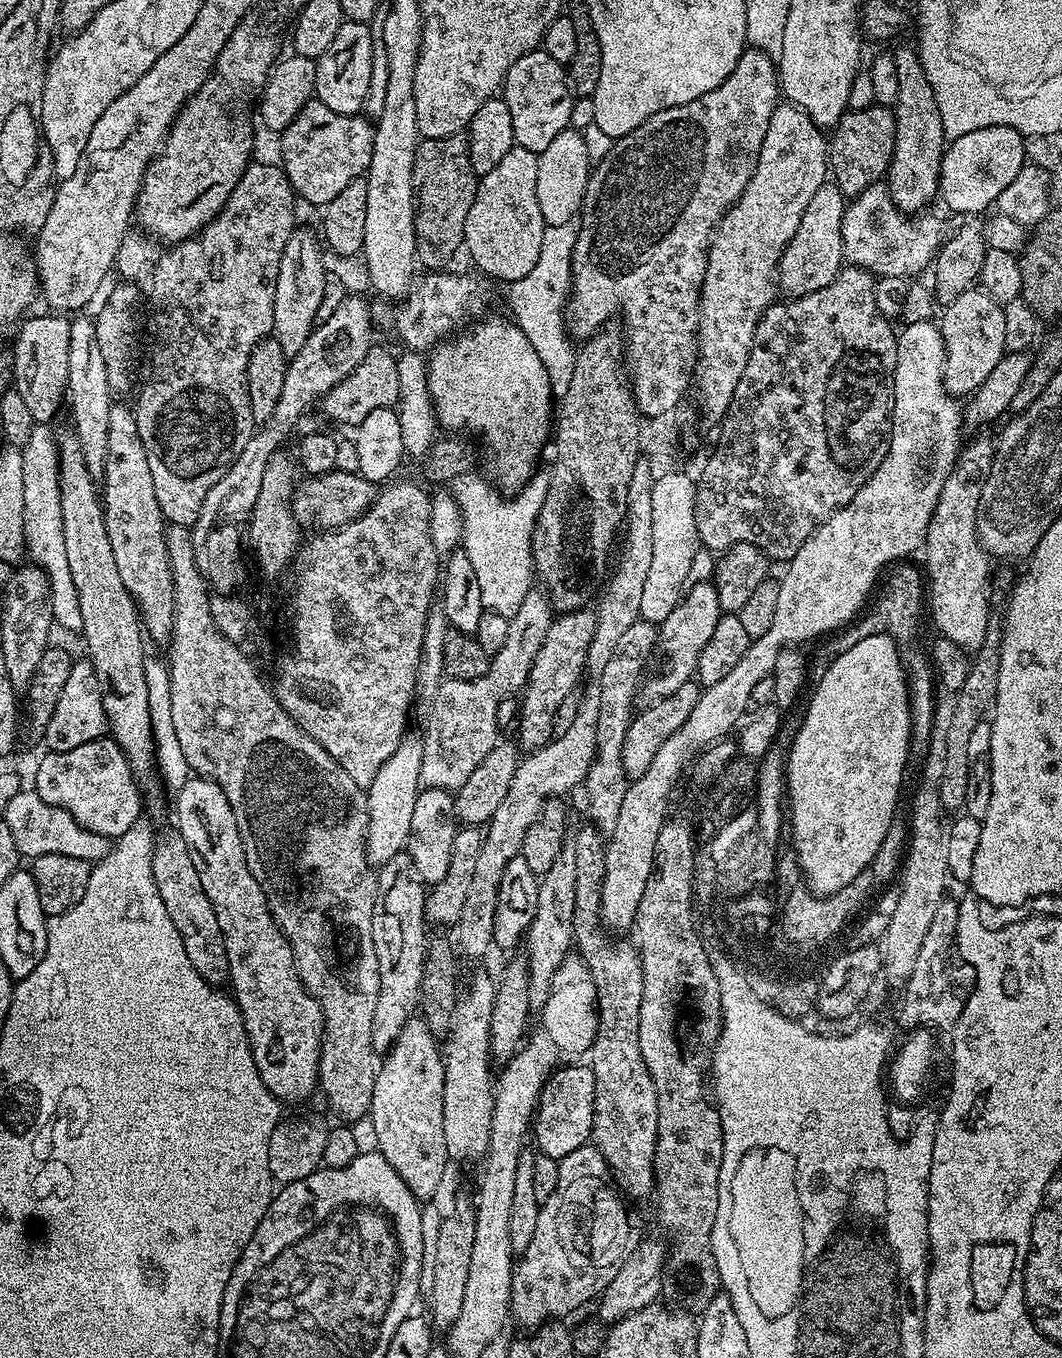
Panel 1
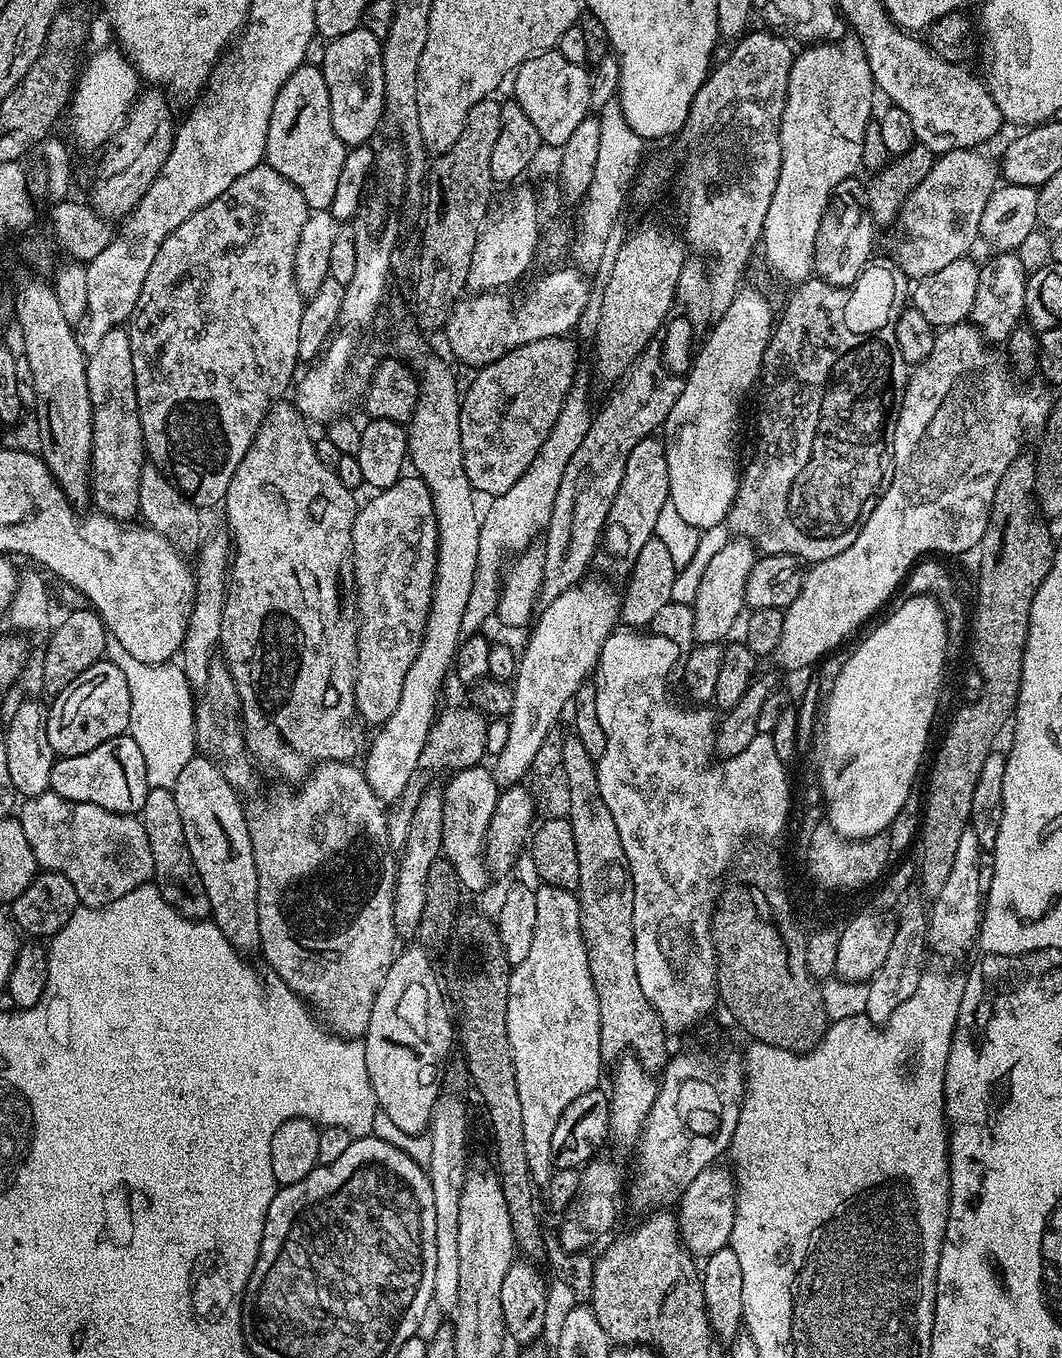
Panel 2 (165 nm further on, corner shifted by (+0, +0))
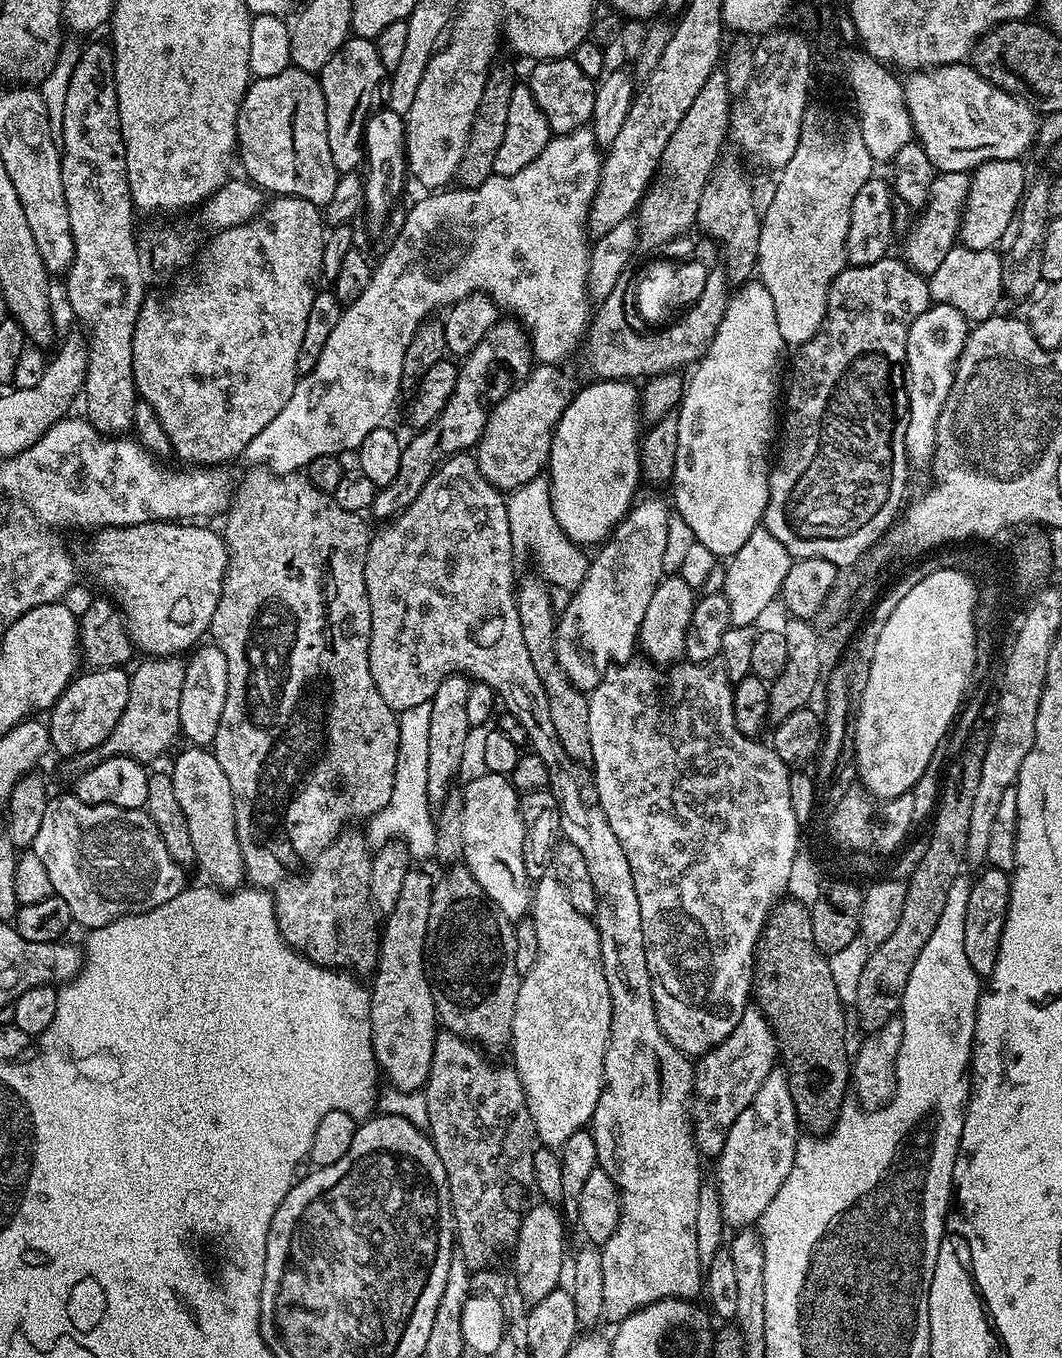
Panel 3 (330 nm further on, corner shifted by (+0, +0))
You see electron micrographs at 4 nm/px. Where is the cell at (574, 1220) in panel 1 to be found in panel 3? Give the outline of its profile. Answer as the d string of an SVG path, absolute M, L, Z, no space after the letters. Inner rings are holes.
M749 1006L744 1009L738 1026L718 1046L714 1046L703 1056L695 1061L696 1077L692 1087L692 1131L696 1134L696 1147L700 1149L701 1157L715 1158L719 1156L722 1146L726 1142L726 1134L730 1134L730 1126L738 1122L738 1114L750 1106L754 1094L768 1080L768 1075L778 1064L778 1045L772 1027L764 1017L764 1012L759 1006Z

